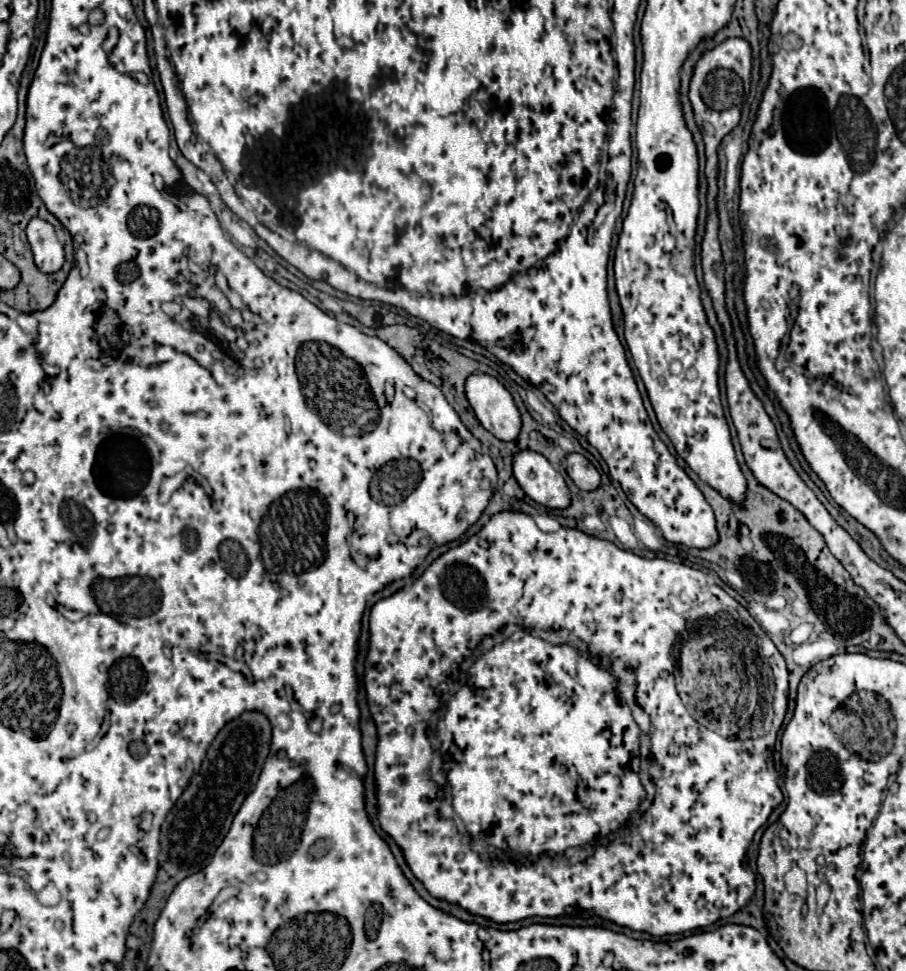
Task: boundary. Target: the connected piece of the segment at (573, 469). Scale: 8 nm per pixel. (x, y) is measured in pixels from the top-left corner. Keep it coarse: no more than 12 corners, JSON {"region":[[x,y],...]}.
{"region":[[584,455],[566,457],[566,473],[578,489],[592,491],[600,473]]}

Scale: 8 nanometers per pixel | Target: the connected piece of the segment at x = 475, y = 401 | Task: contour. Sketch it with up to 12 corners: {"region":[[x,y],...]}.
{"region":[[476,373],[466,395],[478,421],[514,441],[522,419],[492,375]]}

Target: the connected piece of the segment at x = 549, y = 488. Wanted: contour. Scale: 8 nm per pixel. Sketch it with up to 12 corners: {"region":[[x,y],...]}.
{"region":[[536,451],[514,455],[514,477],[540,505],[566,509],[564,477]]}

